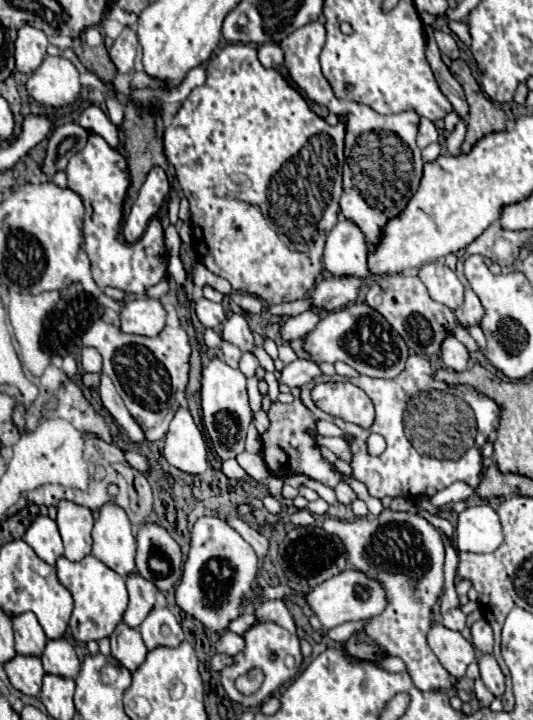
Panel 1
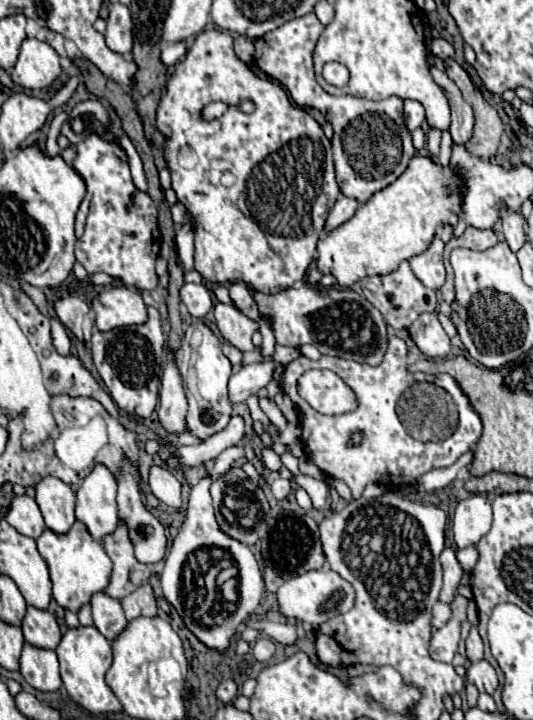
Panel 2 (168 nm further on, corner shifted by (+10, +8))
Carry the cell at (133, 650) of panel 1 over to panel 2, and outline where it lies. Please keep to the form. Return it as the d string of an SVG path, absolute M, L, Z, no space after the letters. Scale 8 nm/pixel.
M96 592L90 600L92 606L92 620L94 626L108 638L114 640L122 628L128 624L124 612L122 612L122 604L110 596L106 596L106 592Z

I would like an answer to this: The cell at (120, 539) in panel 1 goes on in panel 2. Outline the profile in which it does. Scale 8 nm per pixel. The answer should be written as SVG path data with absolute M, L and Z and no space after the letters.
M96 464L92 472L78 484L76 518L84 522L90 534L98 540L116 530L116 478L104 464Z

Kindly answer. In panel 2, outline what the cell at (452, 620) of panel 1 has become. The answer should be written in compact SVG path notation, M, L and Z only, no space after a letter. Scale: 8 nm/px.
M436 602L434 604L434 612L432 612L432 626L434 628L442 628L450 620L450 616L452 616L450 606L444 604L444 602Z

